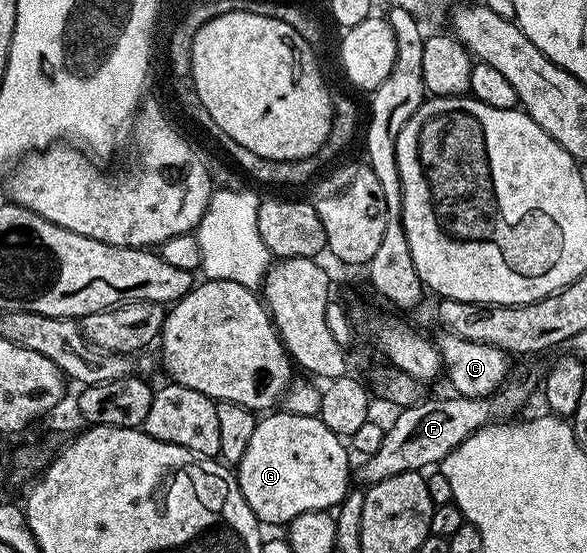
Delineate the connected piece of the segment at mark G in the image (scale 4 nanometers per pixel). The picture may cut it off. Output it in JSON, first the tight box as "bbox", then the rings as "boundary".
{"bbox":[237,410,353,525],"boundary":[[[279,410],[264,414],[256,422],[249,449],[245,449],[245,457],[237,464],[241,493],[263,525],[286,525],[301,517],[301,513],[331,511],[338,508],[353,487],[352,456],[341,436],[316,416]]]}

